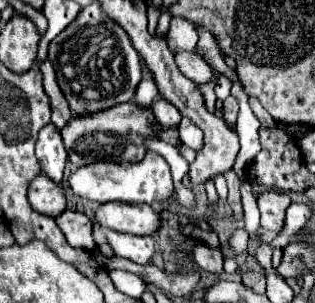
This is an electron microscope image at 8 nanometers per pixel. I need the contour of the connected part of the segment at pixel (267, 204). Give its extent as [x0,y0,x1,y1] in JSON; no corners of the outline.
[257,191,291,231]

